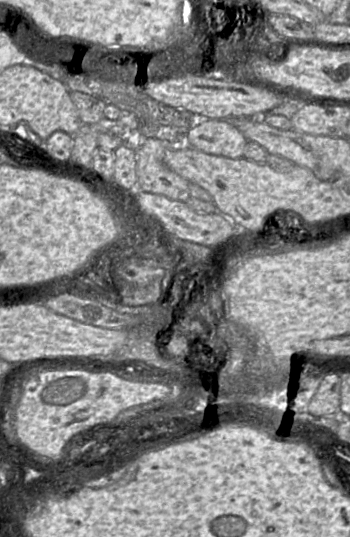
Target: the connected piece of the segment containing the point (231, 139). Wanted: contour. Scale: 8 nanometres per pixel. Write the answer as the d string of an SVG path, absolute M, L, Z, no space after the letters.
M197 120L185 136L187 146L230 159L243 158L247 142L241 131L227 120Z

